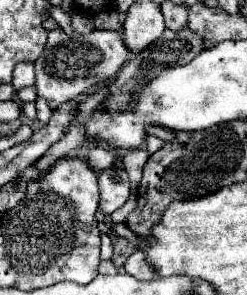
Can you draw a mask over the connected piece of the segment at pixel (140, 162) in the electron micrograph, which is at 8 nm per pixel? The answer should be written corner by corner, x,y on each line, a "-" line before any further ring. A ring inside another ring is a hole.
139,147
137,151
127,151
125,157
123,157
123,167
125,167
125,171
129,173
131,189
133,189
133,191
139,187
141,171
143,171
143,165
145,165
147,157
149,157
149,153
147,153
147,149
143,149
143,147

